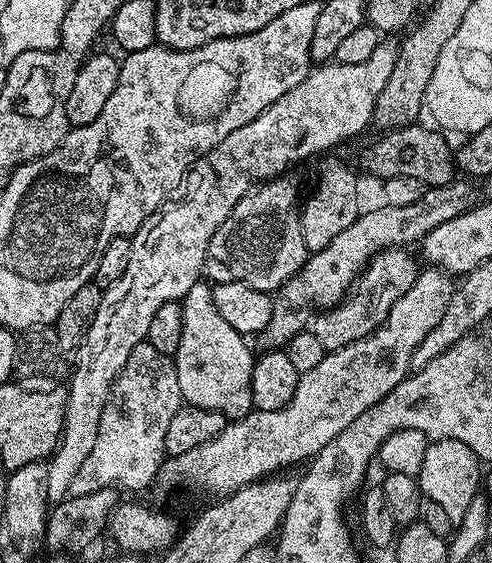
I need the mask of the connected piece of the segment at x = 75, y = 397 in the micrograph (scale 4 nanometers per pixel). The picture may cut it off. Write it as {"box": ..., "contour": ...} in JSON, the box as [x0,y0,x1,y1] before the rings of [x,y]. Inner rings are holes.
{"box":[46,44,396,504],"contour":[[[383,44],[376,48],[376,52],[372,52],[372,56],[368,56],[368,60],[360,64],[340,64],[331,60],[315,65],[310,74],[304,76],[304,80],[300,80],[296,88],[292,88],[292,92],[284,92],[284,96],[280,96],[276,104],[264,108],[264,112],[260,112],[256,120],[244,124],[244,128],[236,128],[236,132],[224,136],[224,140],[220,140],[216,148],[209,150],[203,158],[197,158],[182,179],[182,198],[175,197],[167,201],[151,218],[146,218],[141,228],[132,235],[132,256],[128,256],[128,268],[124,268],[124,276],[120,276],[120,280],[103,289],[95,319],[73,355],[74,371],[70,374],[70,382],[68,381],[64,428],[46,467],[46,496],[51,503],[57,504],[68,497],[72,480],[76,480],[76,472],[80,472],[84,460],[88,460],[88,452],[92,452],[92,444],[96,444],[102,406],[128,356],[132,356],[132,348],[146,341],[146,333],[156,311],[169,302],[181,303],[185,294],[203,277],[208,244],[212,236],[216,236],[220,224],[228,220],[232,208],[236,208],[242,197],[255,186],[269,182],[271,178],[283,177],[287,173],[286,166],[293,162],[302,162],[313,154],[321,155],[323,152],[333,151],[330,150],[333,146],[356,137],[366,125],[369,127],[376,100],[380,92],[384,92],[388,76],[392,76],[392,64],[396,64],[395,47]]]}

